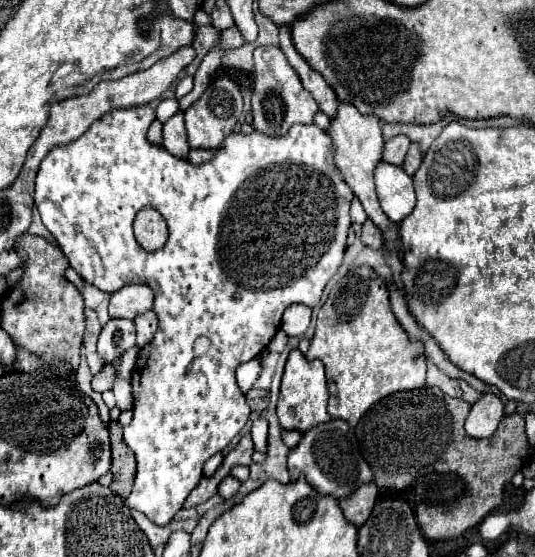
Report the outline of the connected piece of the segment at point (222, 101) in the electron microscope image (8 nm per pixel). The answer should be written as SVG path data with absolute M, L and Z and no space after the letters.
M222 77L214 81L206 93L190 107L184 111L184 123L186 123L186 135L188 135L188 145L190 149L216 149L226 135L232 133L238 117L242 113L242 95L234 81L228 77Z

